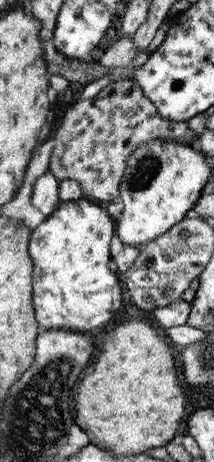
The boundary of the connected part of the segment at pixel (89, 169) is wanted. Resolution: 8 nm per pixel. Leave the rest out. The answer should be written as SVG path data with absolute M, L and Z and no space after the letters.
M133 78L127 81L111 82L94 98L82 98L67 109L52 141L54 146L49 171L60 182L74 179L82 187L85 196L91 200L100 201L103 205L111 203L111 200L120 194L119 184L122 184L121 176L124 176L127 170L127 159L135 152L135 149L139 148L139 145L147 144L147 141L155 139L191 144L196 139L196 132L191 130L188 121L175 122L164 119L159 114L158 107L146 97L141 84Z

